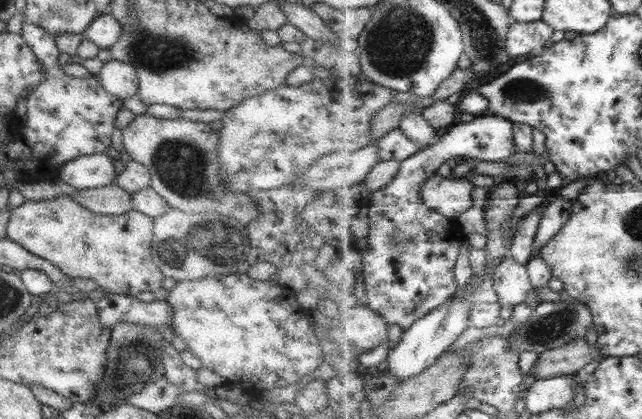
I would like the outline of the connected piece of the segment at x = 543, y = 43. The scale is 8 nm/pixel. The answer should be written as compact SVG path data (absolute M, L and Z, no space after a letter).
M544 20L531 23L515 22L508 40L510 56L533 56L542 52L554 38L554 31L555 28Z

